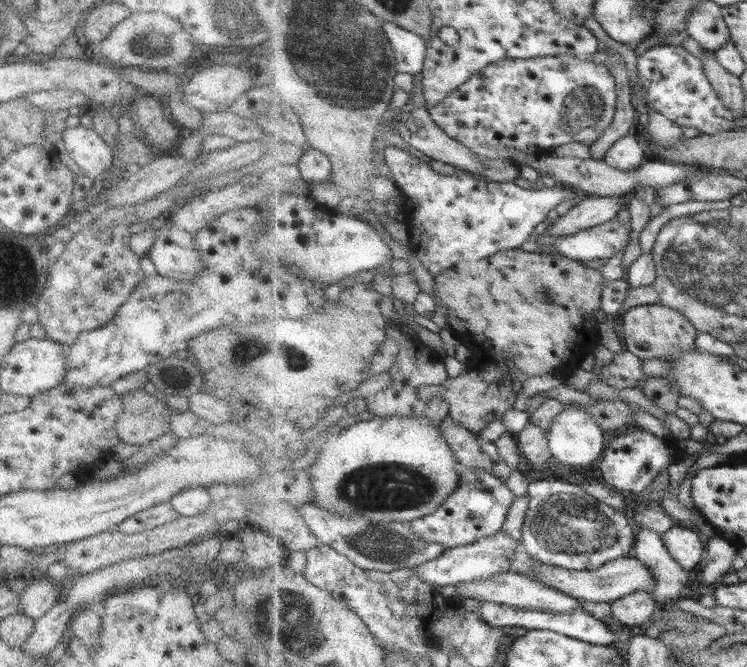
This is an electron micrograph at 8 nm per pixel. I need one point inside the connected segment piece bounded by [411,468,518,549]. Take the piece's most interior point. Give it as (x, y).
(480, 509)

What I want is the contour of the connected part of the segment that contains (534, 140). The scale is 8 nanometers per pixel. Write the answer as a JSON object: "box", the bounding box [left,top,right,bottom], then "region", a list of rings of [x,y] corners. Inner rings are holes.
{"box":[430,56,619,159],"region":[[[548,56],[544,60],[502,60],[472,77],[448,98],[430,108],[437,124],[462,145],[482,159],[514,159],[516,149],[538,155],[551,154],[550,149],[574,142],[589,145],[600,140],[615,122],[619,104],[616,77],[606,63],[584,61],[574,56]]]}

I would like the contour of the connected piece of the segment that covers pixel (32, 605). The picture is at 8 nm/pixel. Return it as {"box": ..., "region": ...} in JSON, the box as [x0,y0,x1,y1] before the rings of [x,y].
{"box":[20,576,61,621],"region":[[[46,576],[30,582],[20,595],[22,614],[36,621],[55,606],[61,591],[61,583]]]}

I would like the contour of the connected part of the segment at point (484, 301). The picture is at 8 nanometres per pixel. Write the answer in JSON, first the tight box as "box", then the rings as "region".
{"box":[436,249,609,434],"region":[[[512,249],[484,260],[457,264],[436,277],[436,296],[440,308],[448,308],[450,326],[457,339],[469,347],[473,355],[468,363],[468,373],[458,378],[450,377],[443,384],[446,390],[443,396],[450,401],[451,417],[456,424],[479,434],[490,422],[503,420],[506,412],[514,408],[530,378],[552,374],[567,379],[574,369],[580,368],[585,353],[600,344],[598,310],[604,308],[604,288],[609,283],[601,275],[600,269],[564,255],[558,258],[547,252]]]}

